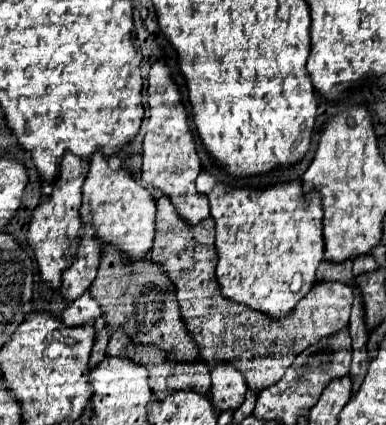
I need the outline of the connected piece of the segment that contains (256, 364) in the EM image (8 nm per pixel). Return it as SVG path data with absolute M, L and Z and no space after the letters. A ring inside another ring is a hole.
M166 196L156 202L156 208L156 240L150 252L150 262L162 264L162 270L172 280L180 304L180 316L206 364L234 364L238 372L242 372L246 386L260 392L276 384L300 352L348 326L354 292L340 282L316 282L298 302L296 310L284 320L272 320L252 308L222 298L214 274L214 220L208 218L198 226L188 226Z

